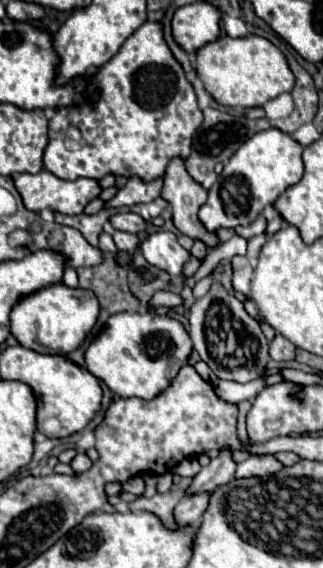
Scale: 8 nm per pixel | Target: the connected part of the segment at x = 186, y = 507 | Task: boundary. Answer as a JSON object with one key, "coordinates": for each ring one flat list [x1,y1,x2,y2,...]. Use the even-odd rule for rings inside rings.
{"coordinates":[[209,493,193,495,193,497,183,497,175,505,175,509,173,509,175,523,179,527,199,527,201,515,203,515,203,511,207,507,207,499,209,499]]}

